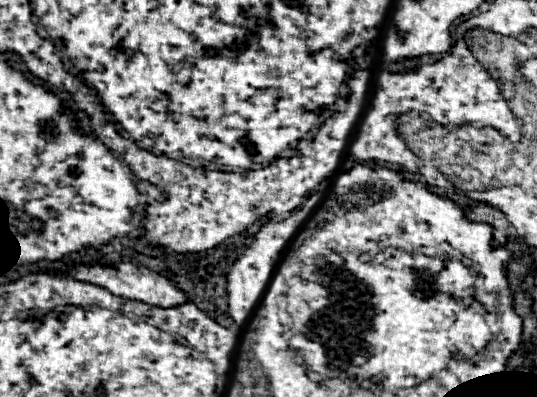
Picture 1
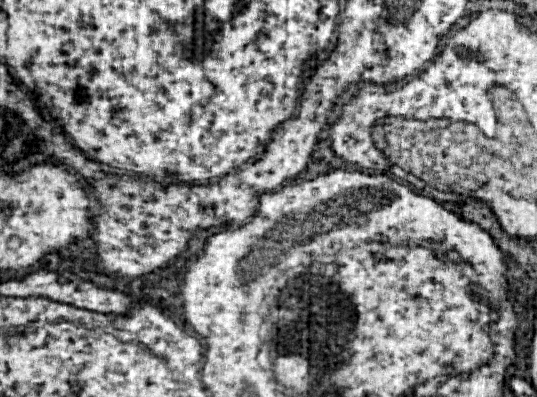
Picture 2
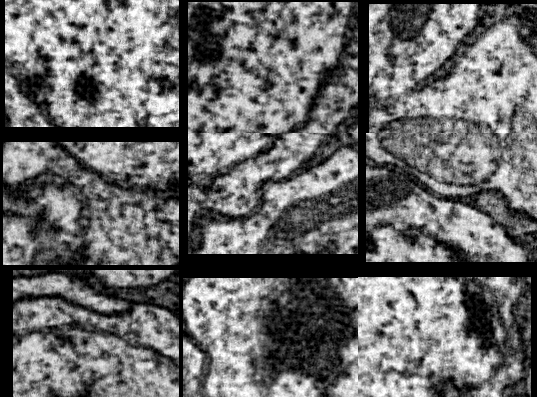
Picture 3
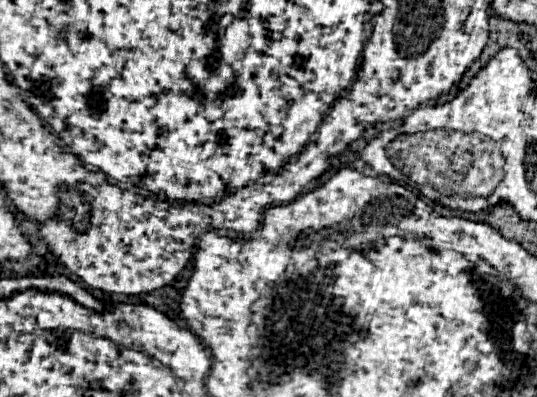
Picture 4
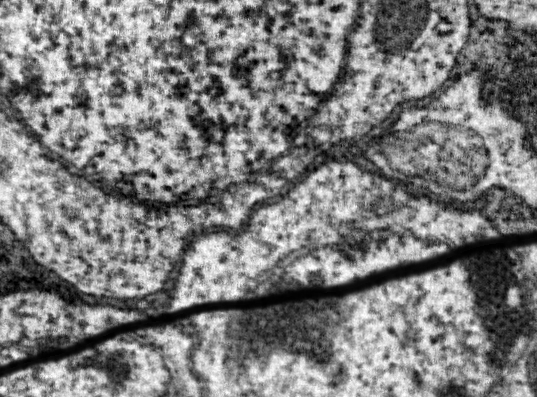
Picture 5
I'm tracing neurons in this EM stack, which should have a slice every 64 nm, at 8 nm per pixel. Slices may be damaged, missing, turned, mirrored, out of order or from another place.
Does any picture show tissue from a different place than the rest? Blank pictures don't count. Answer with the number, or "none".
none

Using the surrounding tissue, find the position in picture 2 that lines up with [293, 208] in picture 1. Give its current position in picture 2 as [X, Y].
[251, 214]

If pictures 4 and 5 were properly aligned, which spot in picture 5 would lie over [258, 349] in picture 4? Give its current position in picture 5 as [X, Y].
[245, 324]

